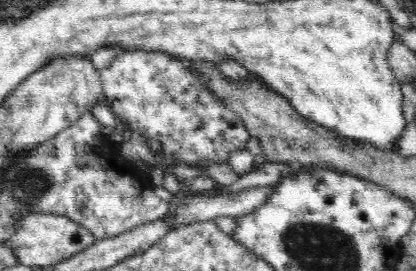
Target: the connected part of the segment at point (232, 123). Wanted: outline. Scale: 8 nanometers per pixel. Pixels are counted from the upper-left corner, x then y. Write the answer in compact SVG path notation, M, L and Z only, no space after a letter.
M151 49L124 50L115 57L108 68L100 71L103 101L111 108L115 117L128 125L128 133L136 132L147 139L159 140L164 152L163 159L169 163L197 165L203 158L210 163L228 162L229 155L247 148L251 137L242 119L231 112L222 100L214 97L201 79L201 72L189 68L184 62L171 58L167 53Z

